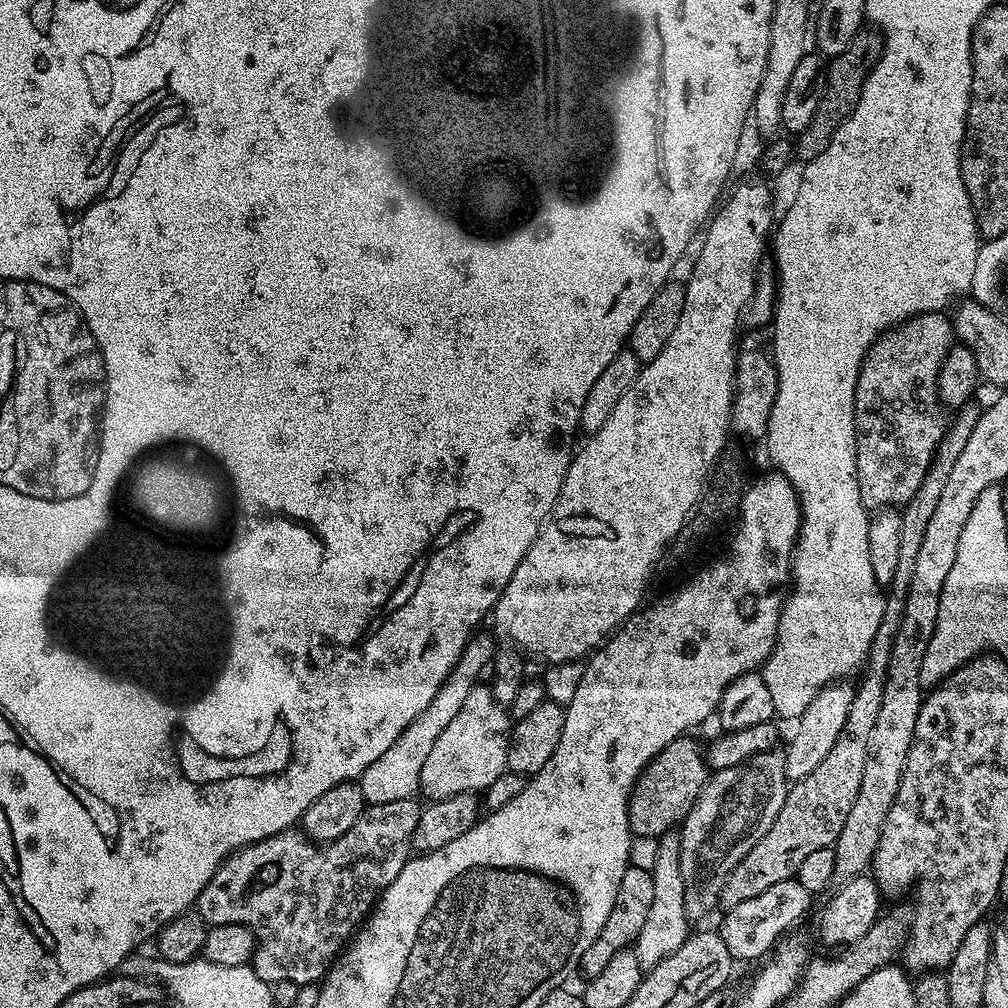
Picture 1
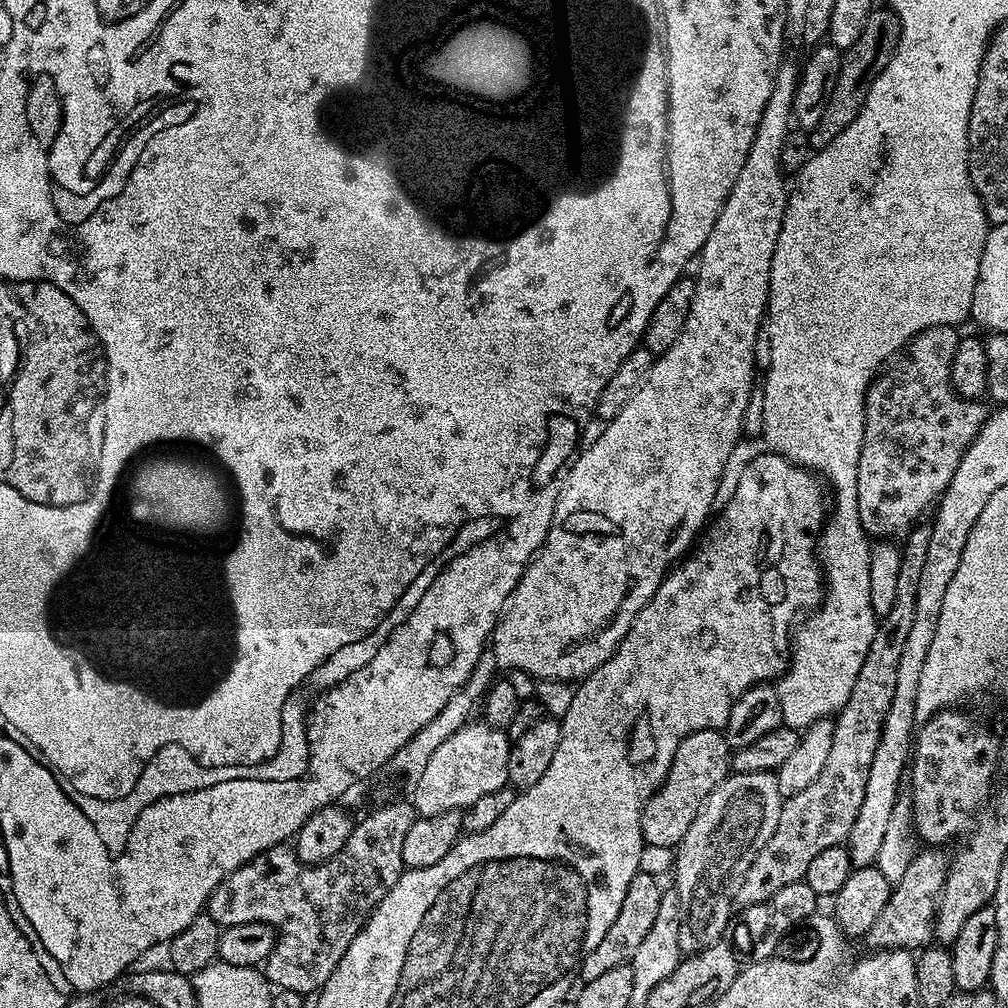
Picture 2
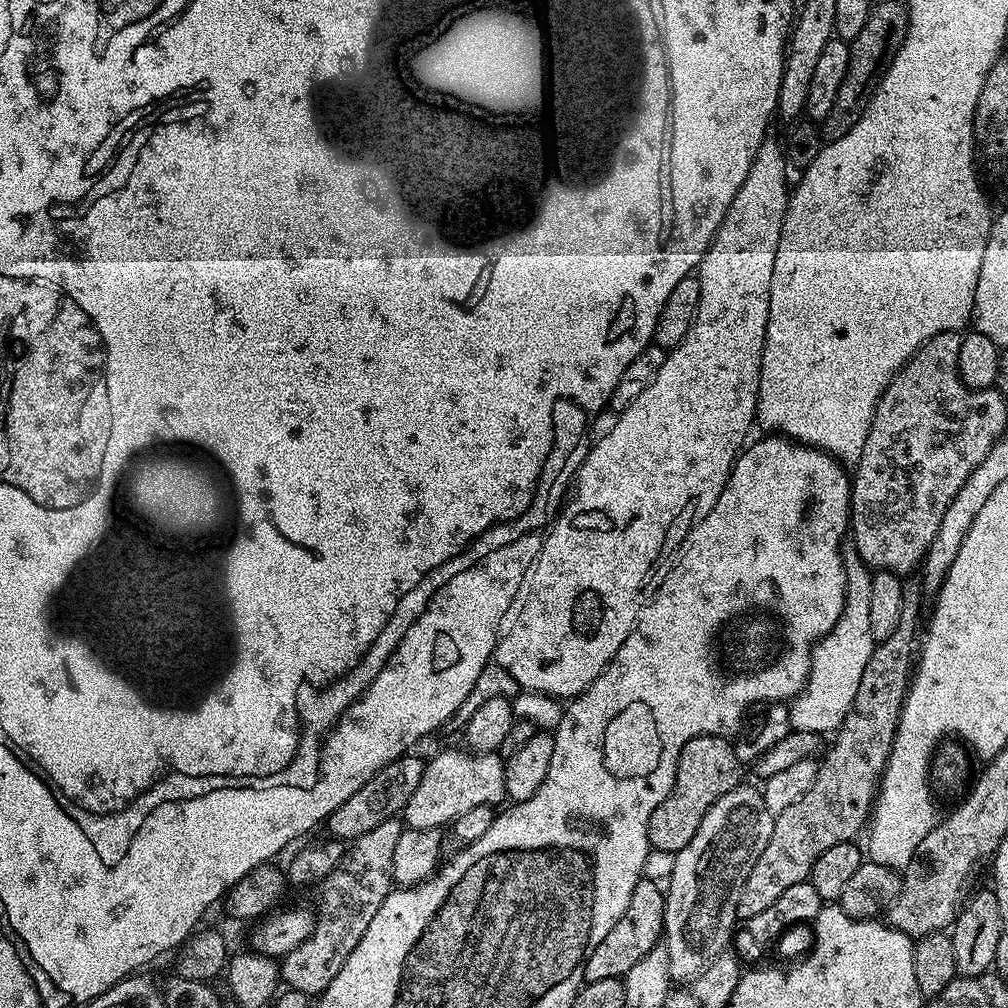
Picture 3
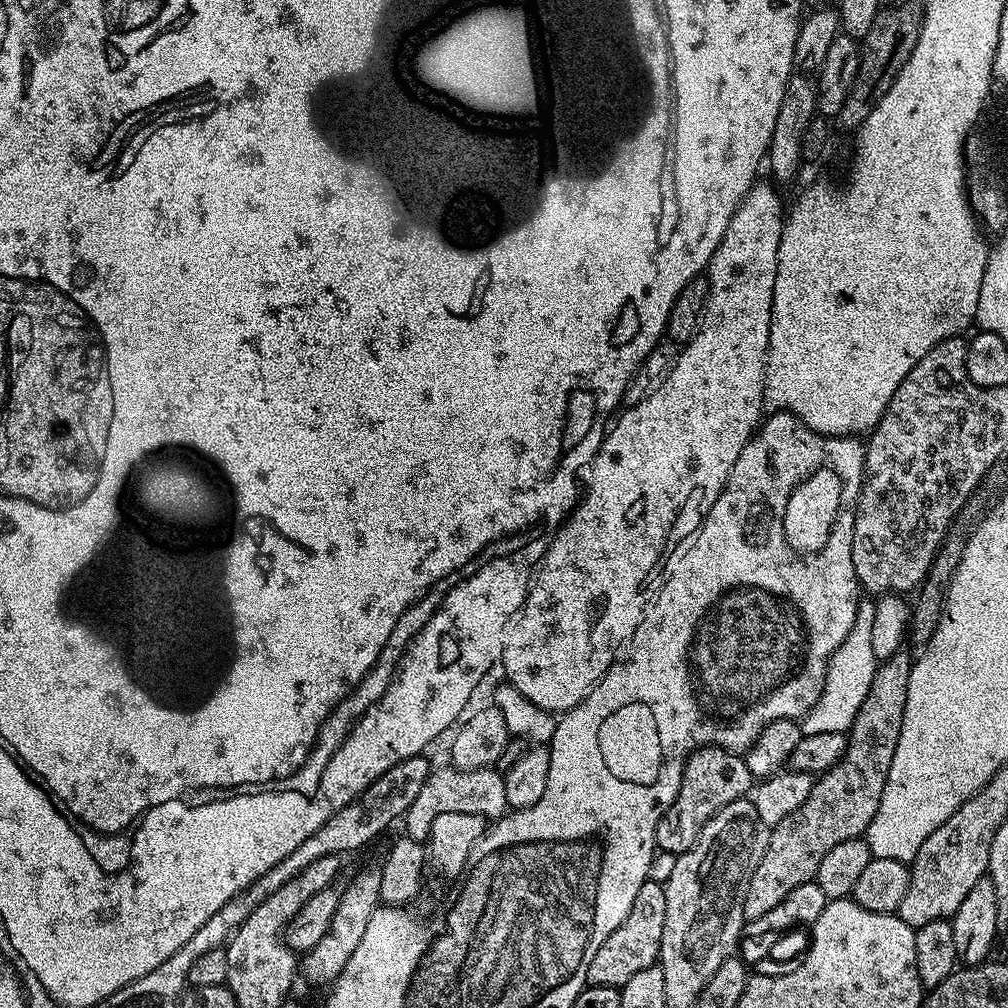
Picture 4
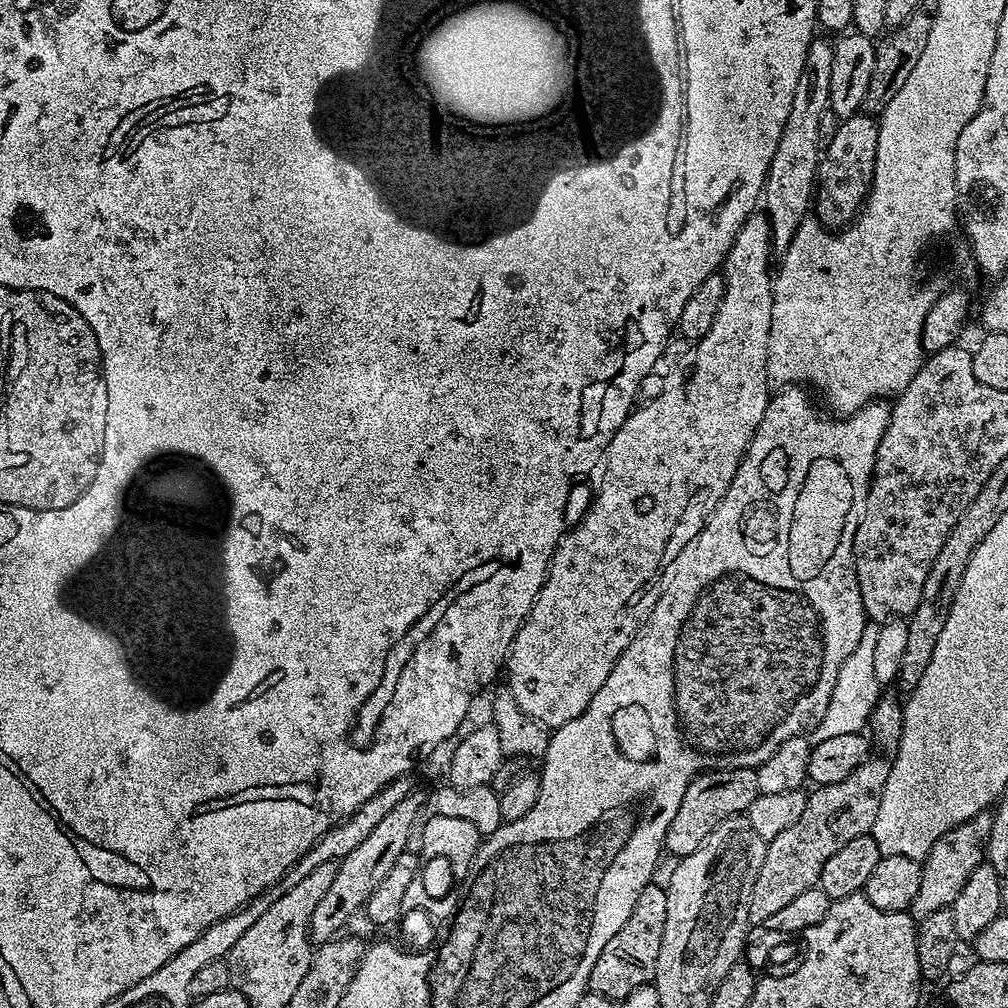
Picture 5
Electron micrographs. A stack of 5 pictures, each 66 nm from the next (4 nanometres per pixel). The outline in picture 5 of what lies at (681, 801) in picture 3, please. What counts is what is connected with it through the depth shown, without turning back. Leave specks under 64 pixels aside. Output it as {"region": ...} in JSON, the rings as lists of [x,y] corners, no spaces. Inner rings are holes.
{"region":[[[714,768],[697,774],[686,786],[686,794],[682,794],[682,802],[678,806],[678,814],[674,814],[674,822],[666,830],[664,846],[667,855],[689,856],[706,842],[706,834],[714,830],[726,818],[747,813],[757,796],[758,778],[755,768]]]}

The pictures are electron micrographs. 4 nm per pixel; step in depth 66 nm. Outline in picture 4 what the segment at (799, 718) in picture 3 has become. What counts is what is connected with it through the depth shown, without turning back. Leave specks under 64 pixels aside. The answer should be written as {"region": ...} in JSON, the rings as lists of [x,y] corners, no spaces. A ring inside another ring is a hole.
{"region":[[[861,599],[858,614],[846,642],[834,650],[826,670],[826,682],[818,702],[799,721],[803,735],[847,733],[868,693],[868,681],[874,678],[878,661],[872,648],[871,631],[874,627],[875,603],[871,599]]]}

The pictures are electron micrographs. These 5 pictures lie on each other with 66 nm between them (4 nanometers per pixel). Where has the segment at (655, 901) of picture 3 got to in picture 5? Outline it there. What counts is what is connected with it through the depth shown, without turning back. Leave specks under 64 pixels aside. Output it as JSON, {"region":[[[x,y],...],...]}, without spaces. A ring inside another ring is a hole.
{"region":[[[654,883],[647,884],[634,901],[634,910],[630,910],[630,918],[626,918],[622,930],[602,946],[602,954],[598,954],[594,970],[590,970],[587,991],[619,1002],[644,984],[652,984],[656,979],[662,930],[666,930],[666,891]]]}

